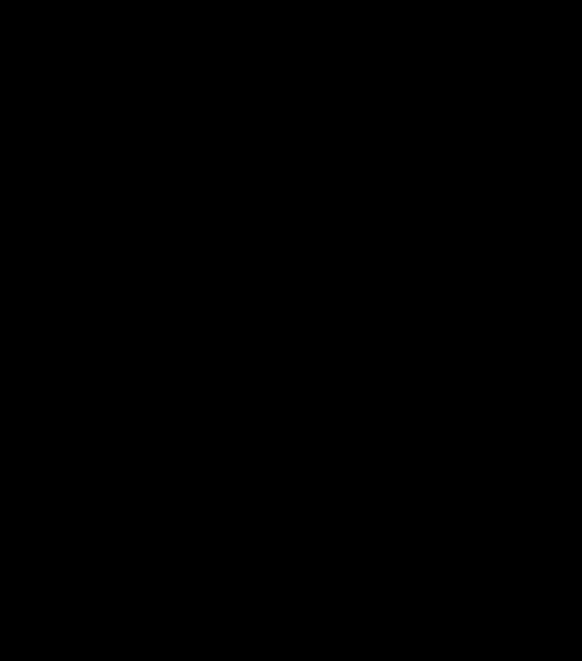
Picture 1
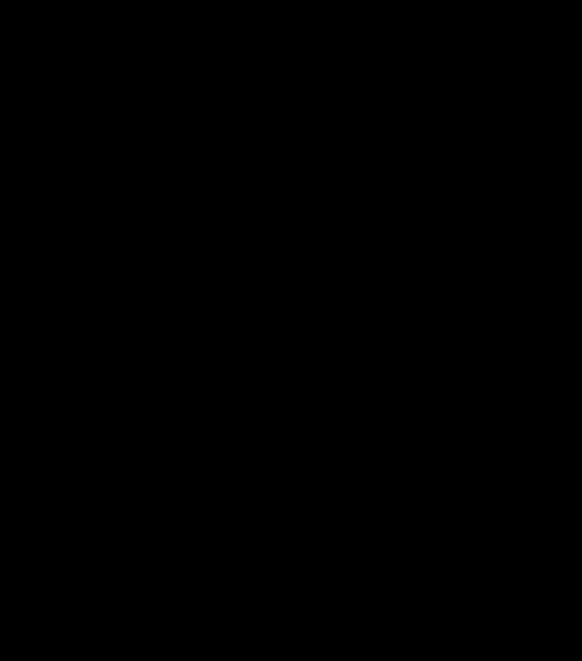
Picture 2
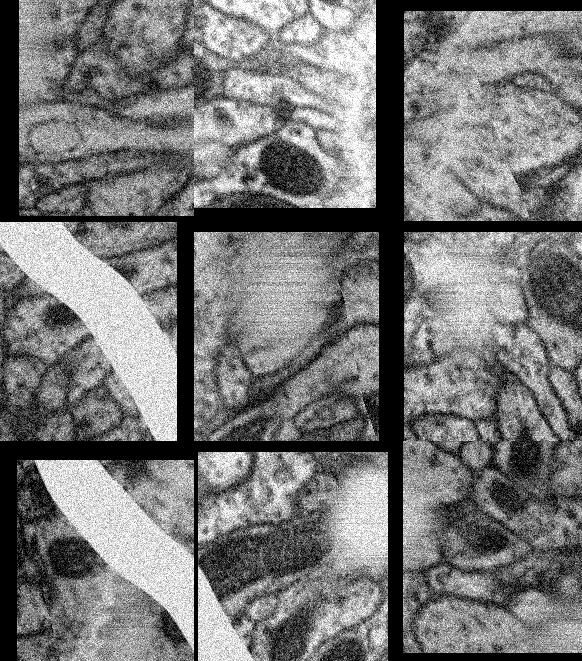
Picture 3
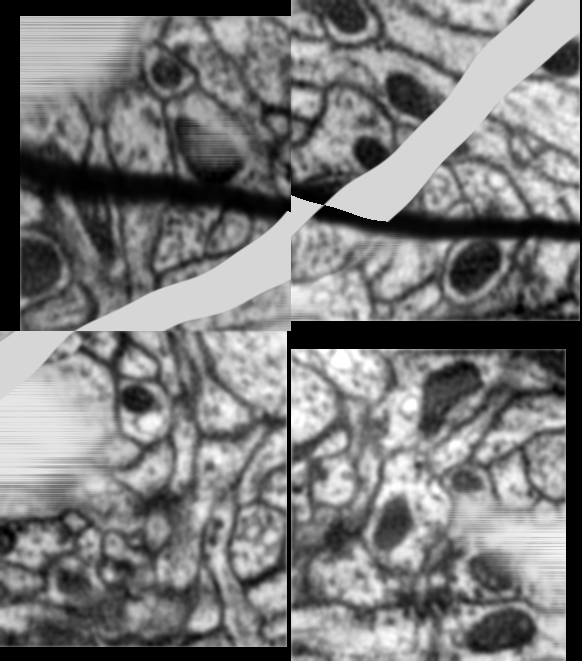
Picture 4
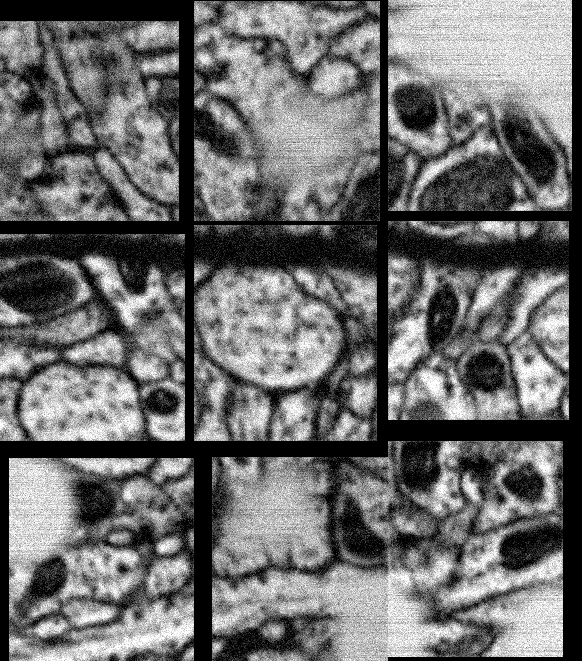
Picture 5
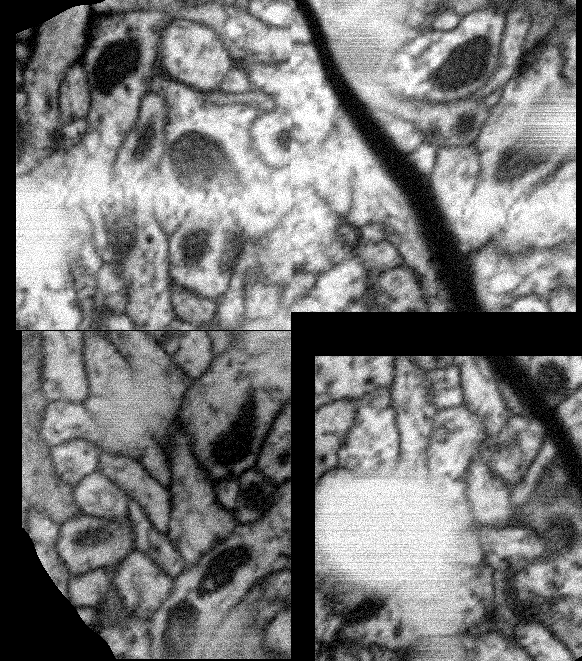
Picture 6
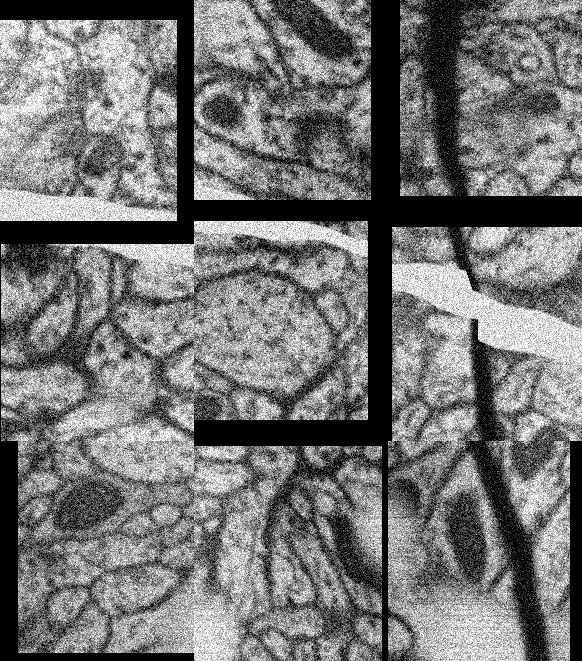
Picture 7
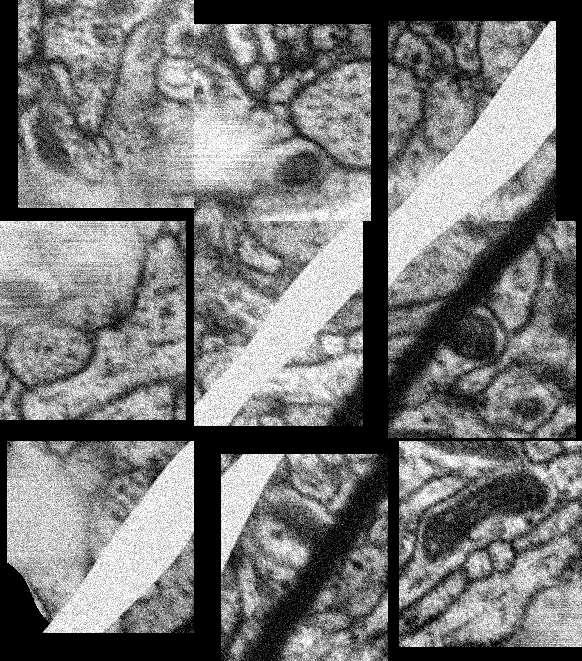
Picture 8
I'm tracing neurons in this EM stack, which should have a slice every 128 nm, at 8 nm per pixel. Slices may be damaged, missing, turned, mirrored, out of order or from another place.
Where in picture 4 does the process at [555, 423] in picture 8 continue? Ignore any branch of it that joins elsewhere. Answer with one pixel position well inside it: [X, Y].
[163, 74]

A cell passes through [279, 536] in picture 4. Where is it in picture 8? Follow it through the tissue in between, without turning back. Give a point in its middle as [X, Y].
[87, 36]

